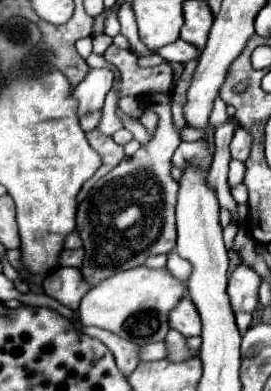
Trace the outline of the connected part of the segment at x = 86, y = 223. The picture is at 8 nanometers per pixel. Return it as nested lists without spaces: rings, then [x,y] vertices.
[[[156,95],[156,99],[148,103],[148,109],[158,115],[158,129],[154,131],[152,141],[96,181],[86,199],[78,205],[76,231],[80,233],[86,251],[80,273],[84,273],[90,287],[118,271],[144,265],[148,255],[170,253],[176,247],[174,207],[178,183],[170,175],[170,159],[180,145],[180,131],[172,125],[170,95]]]

